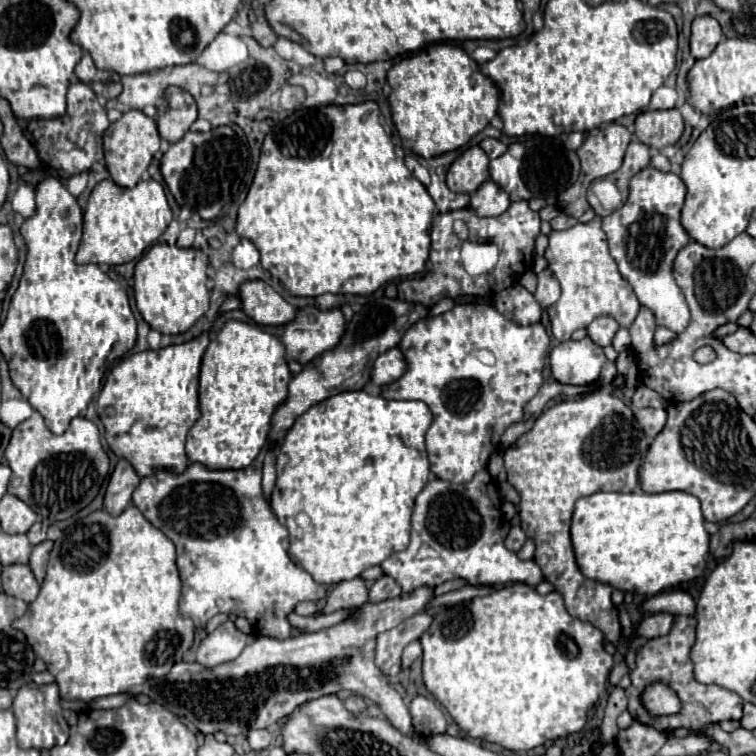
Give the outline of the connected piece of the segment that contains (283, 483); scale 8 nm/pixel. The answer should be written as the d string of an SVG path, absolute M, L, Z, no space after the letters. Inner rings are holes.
M345 391L345 393L337 393L317 405L313 405L309 411L305 411L301 417L295 419L291 431L285 437L285 449L283 443L279 445L279 453L277 453L277 483L271 495L271 507L277 515L277 519L287 527L289 531L289 557L293 559L293 563L297 563L299 567L303 567L317 583L325 583L325 585L335 585L339 581L345 579L355 579L361 575L361 571L379 565L381 561L385 561L391 553L403 551L409 545L409 533L411 533L411 511L413 511L413 503L415 497L421 493L421 489L425 487L427 479L429 479L429 461L427 461L427 449L425 449L425 433L431 427L433 417L431 411L425 403L421 401L389 401L383 397L373 397L365 391ZM299 513L305 513L309 517L307 527L299 527L295 517Z

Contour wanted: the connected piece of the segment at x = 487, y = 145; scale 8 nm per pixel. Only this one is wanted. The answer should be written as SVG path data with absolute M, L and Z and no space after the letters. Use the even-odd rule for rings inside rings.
M483 139L479 145L489 155L489 159L495 159L495 157L499 157L499 155L503 155L507 151L507 145L501 143L499 139Z

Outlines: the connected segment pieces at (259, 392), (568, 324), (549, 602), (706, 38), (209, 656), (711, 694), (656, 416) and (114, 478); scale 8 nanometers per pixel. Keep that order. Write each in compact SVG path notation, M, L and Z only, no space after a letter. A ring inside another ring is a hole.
M227 321L225 327L217 333L217 337L209 343L207 351L201 359L199 373L199 409L201 417L191 427L187 435L187 457L193 463L201 463L209 469L245 469L253 463L259 451L267 443L269 421L279 403L287 397L287 385L291 381L291 371L285 361L283 343L259 329L257 325L249 325L243 321Z
M595 217L589 223L577 223L565 231L551 231L545 259L547 267L561 283L561 297L547 309L555 339L567 341L573 331L587 327L599 315L613 317L621 327L629 327L633 323L641 305L609 255L607 237L601 229L601 217Z
M513 583L513 585L507 585L507 587L503 587L503 589L499 589L491 595L475 597L471 601L441 609L433 617L431 627L423 633L423 637L419 641L421 641L421 647L423 647L423 683L425 683L427 691L433 693L433 697L447 709L447 713L461 727L461 731L465 731L469 737L499 743L501 747L513 749L513 751L535 749L535 747L543 745L545 741L555 741L559 737L567 737L571 733L581 731L587 723L589 709L599 701L599 695L603 693L603 689L607 685L609 671L613 667L613 657L603 649L603 645L601 645L603 633L597 631L597 627L593 627L591 623L585 623L581 619L571 617L567 613L565 605L563 605L561 593L553 591L553 593L547 593L547 595L539 595L535 591L535 587L529 587L525 583Z
M695 17L691 25L691 57L705 59L721 39L721 27L713 17Z
M225 621L201 641L197 649L197 663L203 667L217 667L221 663L233 661L237 655L241 655L249 641L251 637L241 633L233 621Z
M675 615L673 627L667 635L649 639L639 649L639 653L635 657L635 669L631 671L633 685L629 687L629 713L633 715L635 721L639 721L643 725L653 725L657 731L669 733L679 727L701 731L701 729L705 729L705 725L713 725L713 723L721 723L721 721L737 721L743 717L743 699L737 693L727 691L717 685L703 685L703 683L695 681L693 663L689 659L691 645L695 643L695 625L697 625L695 617ZM655 681L663 681L675 689L675 693L681 699L679 713L665 715L665 717L651 717L651 713L647 713L645 709L637 709L637 695L645 689L645 683L655 683Z
M635 409L635 419L641 423L645 435L653 439L665 427L667 413L665 409Z
M119 459L107 483L105 511L109 511L111 515L119 515L131 503L131 495L137 485L139 485L139 475L131 467L131 463Z

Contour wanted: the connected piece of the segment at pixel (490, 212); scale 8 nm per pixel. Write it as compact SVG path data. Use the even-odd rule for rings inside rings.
M485 181L469 201L469 207L479 215L479 217L497 217L501 215L507 207L511 205L509 195L501 191L493 181Z

